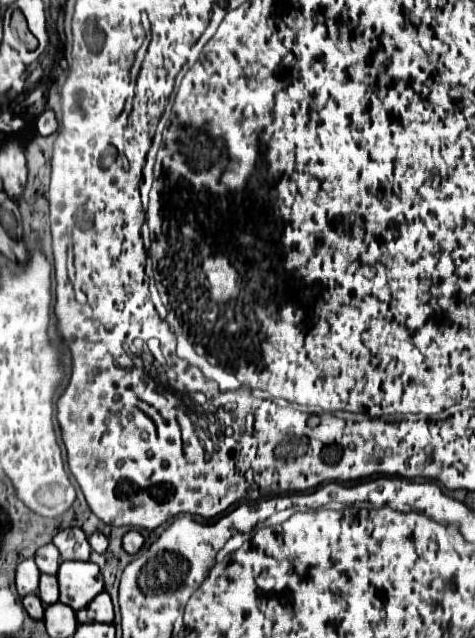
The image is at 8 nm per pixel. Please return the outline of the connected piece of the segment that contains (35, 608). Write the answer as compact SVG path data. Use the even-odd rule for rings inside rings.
M35 594L25 596L25 598L21 600L21 604L23 604L23 608L27 610L27 614L29 614L31 618L35 618L35 620L41 620L41 618L43 618L43 604L39 602L39 598L37 598Z

